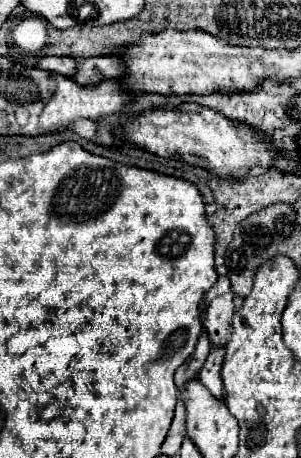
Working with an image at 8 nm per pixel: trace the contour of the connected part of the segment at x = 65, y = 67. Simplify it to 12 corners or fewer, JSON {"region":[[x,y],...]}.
{"region":[[41,57],[37,67],[65,77],[77,73],[73,57]]}

